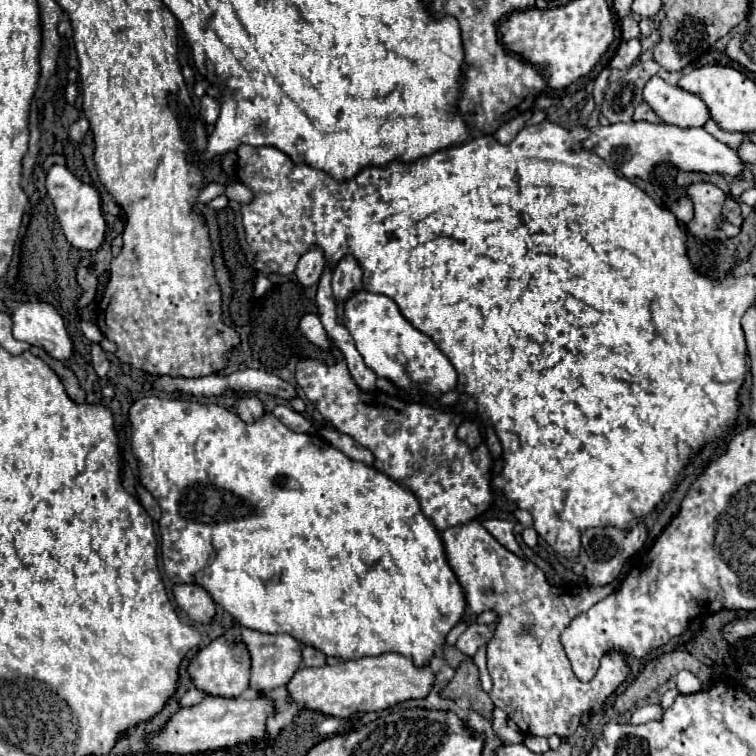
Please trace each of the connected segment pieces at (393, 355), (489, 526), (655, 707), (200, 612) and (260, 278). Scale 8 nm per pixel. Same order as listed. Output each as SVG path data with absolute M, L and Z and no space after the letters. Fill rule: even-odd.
M359 291L345 301L345 327L355 339L355 347L361 353L365 365L383 379L389 379L399 389L411 389L413 385L431 385L431 395L443 395L457 383L457 373L451 361L437 349L437 345L417 331L399 311L393 299Z
M487 519L487 521L483 521L483 525L485 525L485 529L487 529L505 549L509 549L509 551L513 551L515 555L523 557L517 541L515 541L515 537L513 537L513 523L511 523L511 521Z
M659 703L645 705L645 707L635 709L635 713L633 713L633 717L631 717L631 723L633 723L633 725L641 725L641 723L647 723L647 721L659 721L661 715L663 715L663 709L661 709Z
M175 585L173 595L177 605L195 623L211 623L215 617L215 603L209 593L199 585Z
M258 274L255 279L253 295L255 298L262 298L266 296L273 287L273 284L265 275Z

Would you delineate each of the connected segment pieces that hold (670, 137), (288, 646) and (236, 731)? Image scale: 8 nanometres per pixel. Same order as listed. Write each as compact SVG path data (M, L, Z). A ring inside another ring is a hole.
M645 121L631 123L613 123L607 127L591 127L591 137L585 141L589 149L593 149L599 157L603 157L611 167L621 171L625 177L641 177L644 181L651 178L651 165L657 163L673 163L683 171L699 171L699 173L719 173L729 177L741 177L747 165L739 157L735 149L717 141L705 129L679 129L675 125L659 123L651 125Z
M243 629L237 641L243 641L249 647L251 653L251 687L265 693L279 685L287 685L291 677L303 667L303 655L301 655L301 643L293 635L265 635L253 629Z
M257 695L253 699L225 699L225 697L207 697L203 703L195 707L183 707L175 713L175 717L167 723L163 733L151 739L155 749L163 753L201 753L201 751L217 751L225 747L237 747L241 743L253 743L267 735L267 717L275 713L275 701Z

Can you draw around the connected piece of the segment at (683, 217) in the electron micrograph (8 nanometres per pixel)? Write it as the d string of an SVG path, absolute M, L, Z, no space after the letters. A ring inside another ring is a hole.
M679 197L677 201L671 203L671 211L675 213L675 217L681 221L681 223L689 223L691 217L693 217L693 205L687 197Z

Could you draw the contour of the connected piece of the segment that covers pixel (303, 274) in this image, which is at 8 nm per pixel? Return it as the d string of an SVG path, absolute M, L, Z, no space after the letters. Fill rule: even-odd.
M313 249L299 259L295 275L303 287L313 287L313 285L317 285L321 273L323 273L323 267L325 267L325 259L323 259L321 249Z

